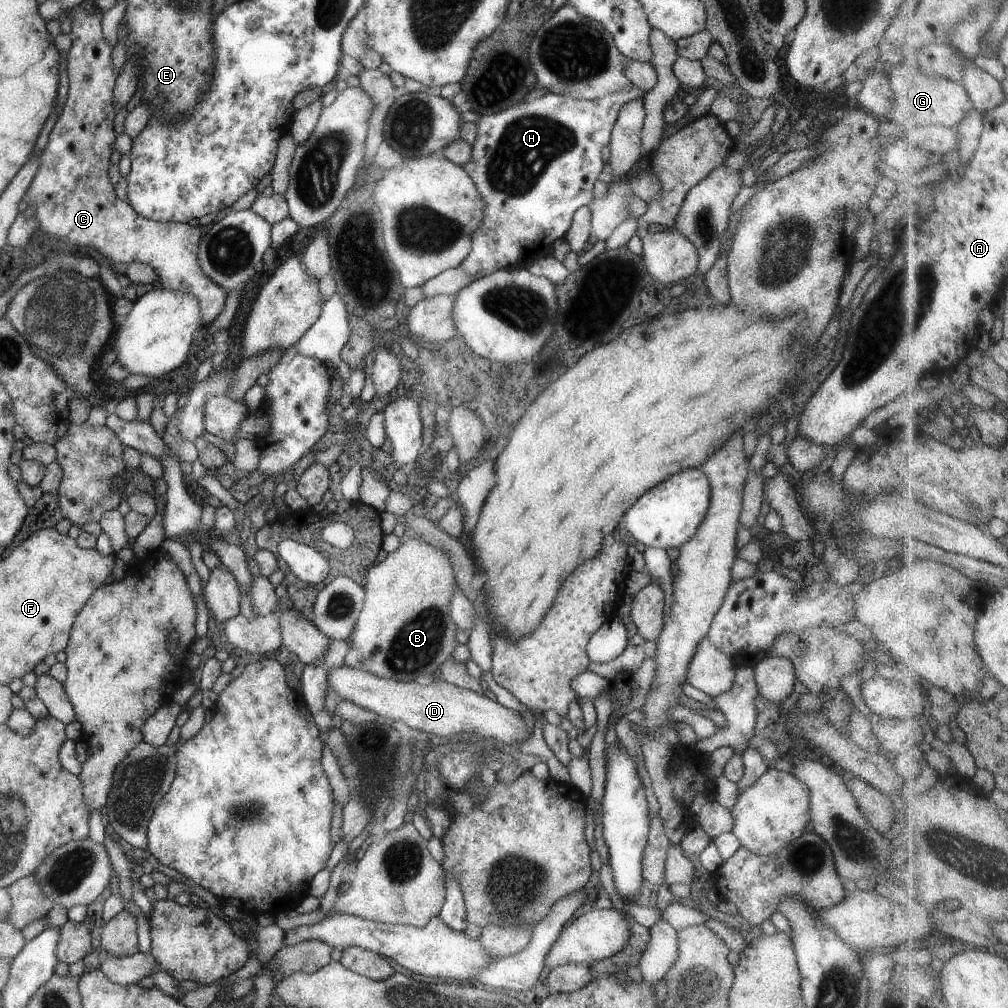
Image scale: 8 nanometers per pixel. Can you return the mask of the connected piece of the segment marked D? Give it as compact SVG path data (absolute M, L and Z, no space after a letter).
M343 665L329 670L326 674L326 685L332 688L339 698L348 700L361 708L366 708L380 717L387 717L394 721L401 720L409 728L423 730L423 732L429 732L429 734L437 736L450 737L452 734L459 734L459 732L469 732L475 737L493 738L493 740L503 742L503 744L519 746L531 734L531 732L525 731L525 722L520 712L506 708L496 700L491 700L481 693L476 693L441 680L396 681L375 676L362 669Z

